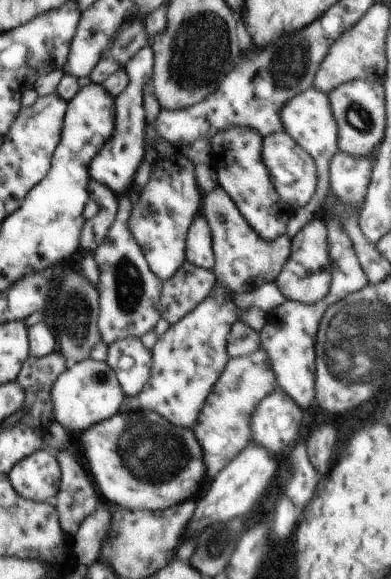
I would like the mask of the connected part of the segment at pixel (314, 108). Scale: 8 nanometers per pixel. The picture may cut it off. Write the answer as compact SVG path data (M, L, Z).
M312 87L302 93L298 93L296 97L292 97L280 111L280 119L284 132L286 132L294 141L298 142L300 147L303 147L314 159L317 167L316 191L313 197L308 202L308 205L300 207L292 211L290 221L288 221L286 233L290 239L296 237L296 233L304 227L312 218L320 214L320 207L324 203L325 196L330 187L330 159L339 152L338 147L338 123L334 119L332 107L328 95L323 91L318 91Z

